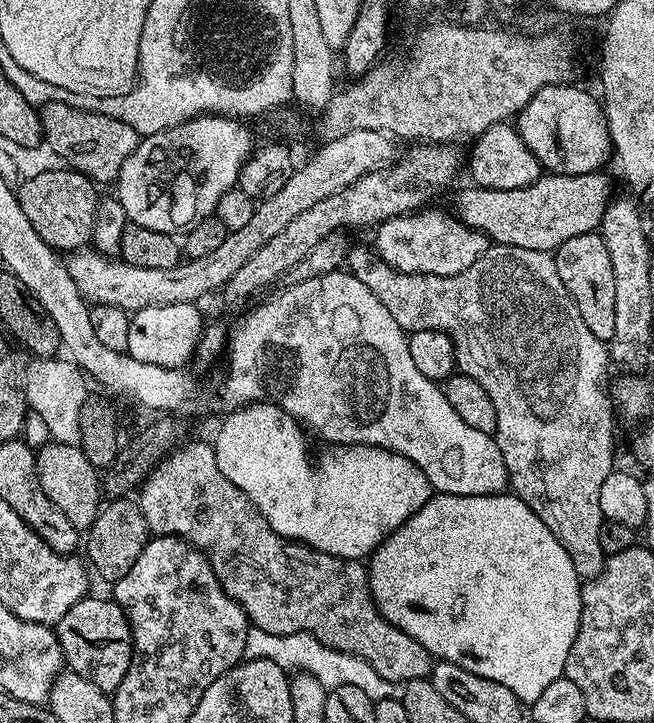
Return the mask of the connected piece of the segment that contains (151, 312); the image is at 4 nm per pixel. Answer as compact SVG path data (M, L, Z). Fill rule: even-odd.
M171 304L170 306L146 306L131 313L130 338L127 353L138 362L183 369L188 359L196 355L196 346L204 331L206 320L200 317L196 304Z

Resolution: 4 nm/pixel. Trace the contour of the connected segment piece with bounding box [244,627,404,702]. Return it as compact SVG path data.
M249 627L244 654L250 660L273 660L278 667L285 670L309 672L329 690L349 684L358 686L358 690L362 690L374 702L404 699L404 689L401 685L392 684L386 678L382 678L378 674L378 670L374 670L362 658L334 650L323 644L318 638L311 636L309 632L279 636L278 634L266 634L266 630L261 628Z

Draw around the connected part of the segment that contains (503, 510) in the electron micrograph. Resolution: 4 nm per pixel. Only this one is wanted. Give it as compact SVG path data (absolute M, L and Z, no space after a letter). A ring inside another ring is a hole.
M436 492L420 509L412 513L405 524L398 530L394 530L383 542L377 546L367 561L368 585L372 591L372 603L395 628L400 628L414 642L418 642L437 661L462 666L470 670L470 674L478 674L482 678L490 678L490 682L502 682L509 690L514 690L518 698L525 705L531 706L550 686L550 682L561 679L566 666L566 658L570 654L570 646L574 646L574 638L578 634L580 625L580 590L582 581L580 575L574 570L574 562L570 562L570 554L562 546L562 542L530 510L525 500L515 494L501 494L498 496L459 496L458 494L446 494Z

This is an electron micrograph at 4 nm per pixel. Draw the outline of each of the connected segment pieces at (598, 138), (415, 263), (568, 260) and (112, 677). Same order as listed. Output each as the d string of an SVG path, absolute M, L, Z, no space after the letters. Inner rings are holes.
M568 82L551 84L538 90L538 94L530 98L528 105L519 112L514 120L516 133L522 138L522 142L526 142L530 154L538 158L541 169L545 173L557 176L577 176L601 171L605 167L603 164L607 160L609 163L613 155L612 139L601 101L595 95L592 97L590 93L583 92L580 88L571 88L570 84Z
M426 208L394 216L377 227L375 251L381 260L404 273L426 273L440 277L462 273L484 255L490 241L483 232L468 228L453 214Z
M599 231L578 234L578 238L562 242L562 246L556 249L554 255L558 278L562 278L566 290L574 298L578 314L582 314L582 322L586 322L586 327L590 329L590 334L594 334L594 338L610 342L614 338L614 266L611 265L610 250L606 248L606 242L600 237Z
M89 594L79 600L54 626L65 665L76 672L86 682L94 682L98 690L109 694L126 678L132 661L132 631L128 619L115 599L99 600L95 594Z

